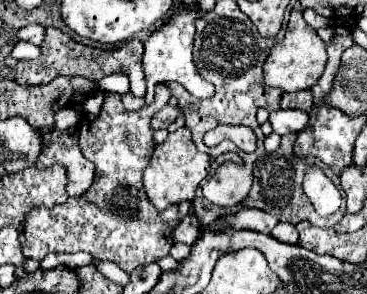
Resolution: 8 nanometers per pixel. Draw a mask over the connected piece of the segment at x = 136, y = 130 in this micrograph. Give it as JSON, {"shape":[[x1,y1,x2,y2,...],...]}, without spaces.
{"shape":[[157,85,155,87,155,101,149,107,143,107,139,111,127,111,121,103,121,95,117,93,105,93,105,103,99,111,99,115,87,115,81,123,81,135,79,135,79,147,83,155,95,163,95,183,91,189,81,195,79,199,69,199,63,205,57,207,35,207,23,223,19,225,19,241,21,241,21,251,25,257,41,261,47,253,77,253,77,251,87,251,91,253,97,261,113,261,117,263,123,271,131,273,139,265,149,265,157,263,159,259,169,255,169,249,173,245,171,233,177,227,177,205,169,207,167,211,157,211,153,205,147,201,147,195,143,191,143,171,149,165,151,153,155,151,153,143,153,131,149,127,151,117,167,105,171,97,171,91,167,85]]}

